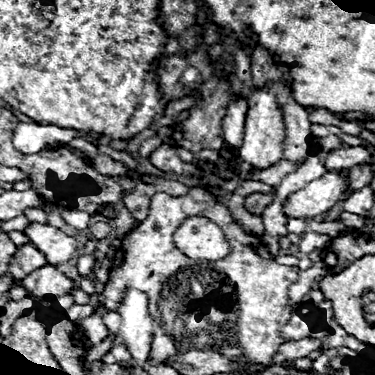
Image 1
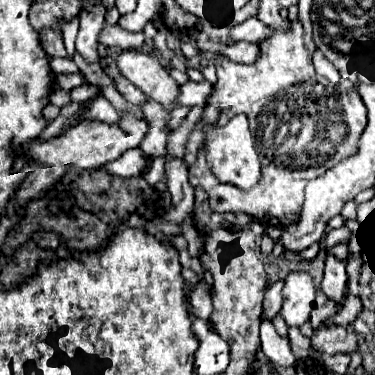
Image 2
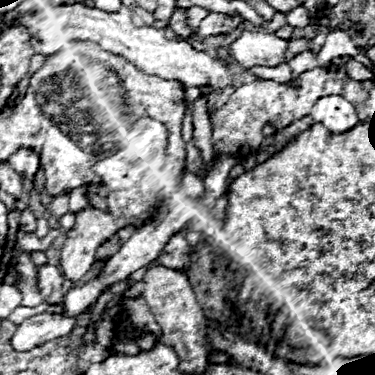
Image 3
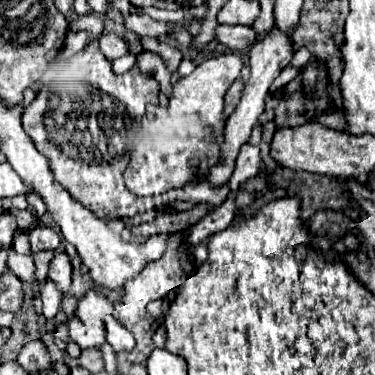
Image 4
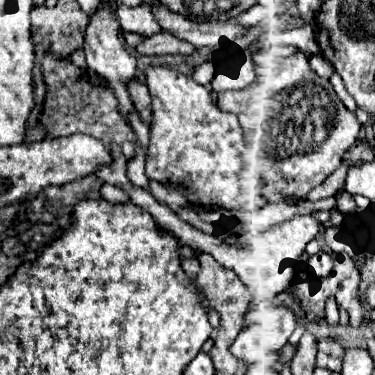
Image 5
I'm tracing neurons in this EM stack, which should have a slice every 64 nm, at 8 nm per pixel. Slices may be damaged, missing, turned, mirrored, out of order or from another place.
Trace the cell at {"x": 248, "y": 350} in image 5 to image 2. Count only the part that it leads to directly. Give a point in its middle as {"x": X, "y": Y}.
{"x": 274, "y": 295}

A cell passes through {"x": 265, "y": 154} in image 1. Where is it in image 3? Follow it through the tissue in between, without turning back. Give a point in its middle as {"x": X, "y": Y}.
{"x": 170, "y": 295}

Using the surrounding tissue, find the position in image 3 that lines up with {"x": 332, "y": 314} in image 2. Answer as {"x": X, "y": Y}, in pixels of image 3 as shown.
{"x": 255, "y": 12}

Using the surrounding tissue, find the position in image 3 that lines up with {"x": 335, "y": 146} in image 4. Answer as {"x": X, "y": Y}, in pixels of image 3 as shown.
{"x": 184, "y": 336}

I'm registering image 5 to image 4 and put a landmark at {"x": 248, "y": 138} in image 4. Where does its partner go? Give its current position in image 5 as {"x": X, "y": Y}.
{"x": 134, "y": 146}

